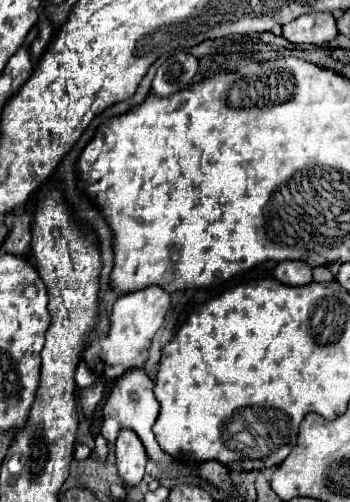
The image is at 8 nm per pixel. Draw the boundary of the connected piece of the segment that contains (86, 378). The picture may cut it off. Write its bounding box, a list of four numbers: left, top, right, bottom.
[76,364,96,388]

